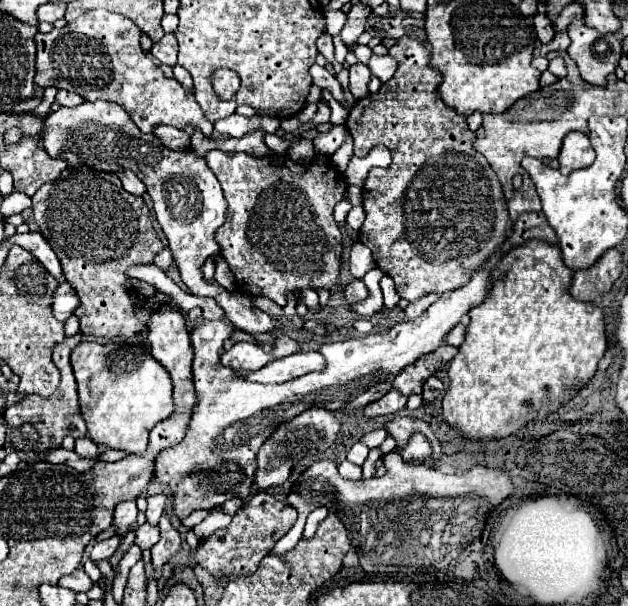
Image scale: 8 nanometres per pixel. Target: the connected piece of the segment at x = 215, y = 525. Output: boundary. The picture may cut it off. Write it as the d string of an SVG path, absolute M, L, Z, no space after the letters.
M214 507L212 513L210 513L200 525L194 527L194 533L196 533L198 537L210 537L210 533L214 533L216 529L226 527L226 525L230 523L230 519L232 519L232 517L226 515L220 507Z

